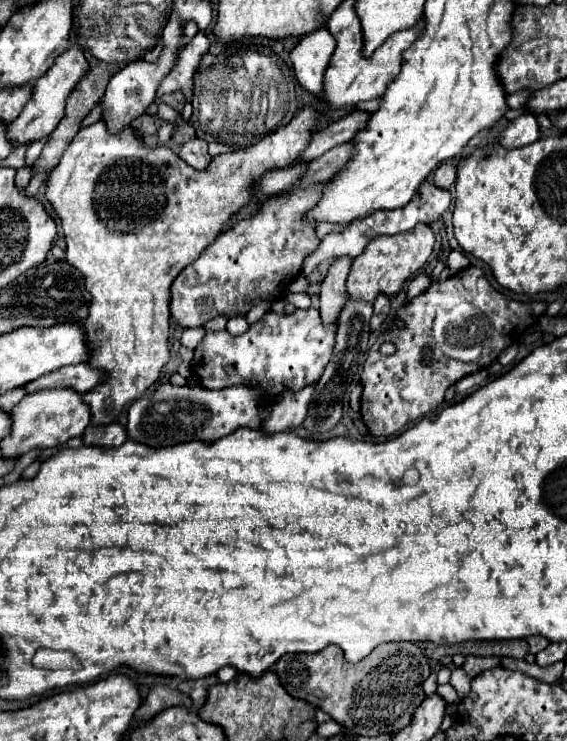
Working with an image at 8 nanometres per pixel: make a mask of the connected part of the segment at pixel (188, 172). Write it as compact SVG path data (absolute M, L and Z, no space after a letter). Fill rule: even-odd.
M306 107L306 109L302 109L298 113L296 119L292 119L284 127L278 127L274 133L266 135L262 141L258 141L258 143L254 143L254 145L250 145L246 149L238 149L238 151L214 157L212 163L210 163L210 169L206 169L206 171L192 169L178 155L174 155L174 151L168 149L168 147L150 147L150 149L144 147L142 139L136 135L136 131L132 127L120 131L118 135L110 135L106 125L102 121L98 121L98 123L86 127L86 129L80 129L80 133L72 139L72 143L66 149L66 153L62 155L62 161L54 167L54 173L50 173L50 177L46 181L46 199L54 207L58 219L62 223L62 231L64 231L64 237L66 237L66 261L74 269L78 269L82 273L82 277L86 281L86 291L92 295L88 317L82 323L82 329L86 329L86 335L88 335L86 343L92 347L88 363L94 369L102 371L104 379L90 393L84 393L82 401L86 401L90 405L90 409L92 409L92 425L94 427L106 427L106 425L114 423L128 403L136 401L152 383L156 383L160 379L160 371L162 371L162 367L170 359L170 353L168 353L168 329L170 329L170 285L172 285L172 281L178 277L178 273L186 265L190 265L192 261L196 261L200 257L200 253L206 249L206 245L210 245L216 239L216 235L232 219L232 215L236 215L238 209L254 195L256 183L258 183L260 175L264 175L270 169L280 169L280 167L290 167L292 165L292 161L310 143L310 135L312 135L312 129L314 129L316 123L318 123L318 113L312 107Z

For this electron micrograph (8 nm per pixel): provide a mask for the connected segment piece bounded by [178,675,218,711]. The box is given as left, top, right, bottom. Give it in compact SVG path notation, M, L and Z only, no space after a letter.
M210 675L210 677L202 677L202 679L194 679L194 681L182 681L178 685L178 689L188 695L194 703L194 709L198 711L204 703L206 703L206 693L212 685L218 683L218 677L216 675Z

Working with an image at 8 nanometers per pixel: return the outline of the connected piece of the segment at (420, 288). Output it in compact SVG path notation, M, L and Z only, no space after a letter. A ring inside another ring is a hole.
M416 275L414 277L414 281L410 281L410 285L408 285L408 301L410 299L414 299L414 297L418 297L420 293L424 293L428 287L430 287L430 277L428 275Z

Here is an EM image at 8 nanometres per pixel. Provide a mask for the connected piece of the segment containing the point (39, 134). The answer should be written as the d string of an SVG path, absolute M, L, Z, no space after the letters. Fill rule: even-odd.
M74 45L70 51L62 53L58 57L58 61L54 61L54 65L50 67L50 71L46 71L32 87L32 97L28 101L28 105L22 109L22 113L10 123L10 137L14 137L14 141L18 141L16 147L24 147L30 145L38 139L48 137L56 125L60 123L60 119L64 117L64 103L66 97L70 95L70 91L74 89L74 85L80 81L80 77L84 77L88 71L88 61L84 59L84 53L78 45Z

